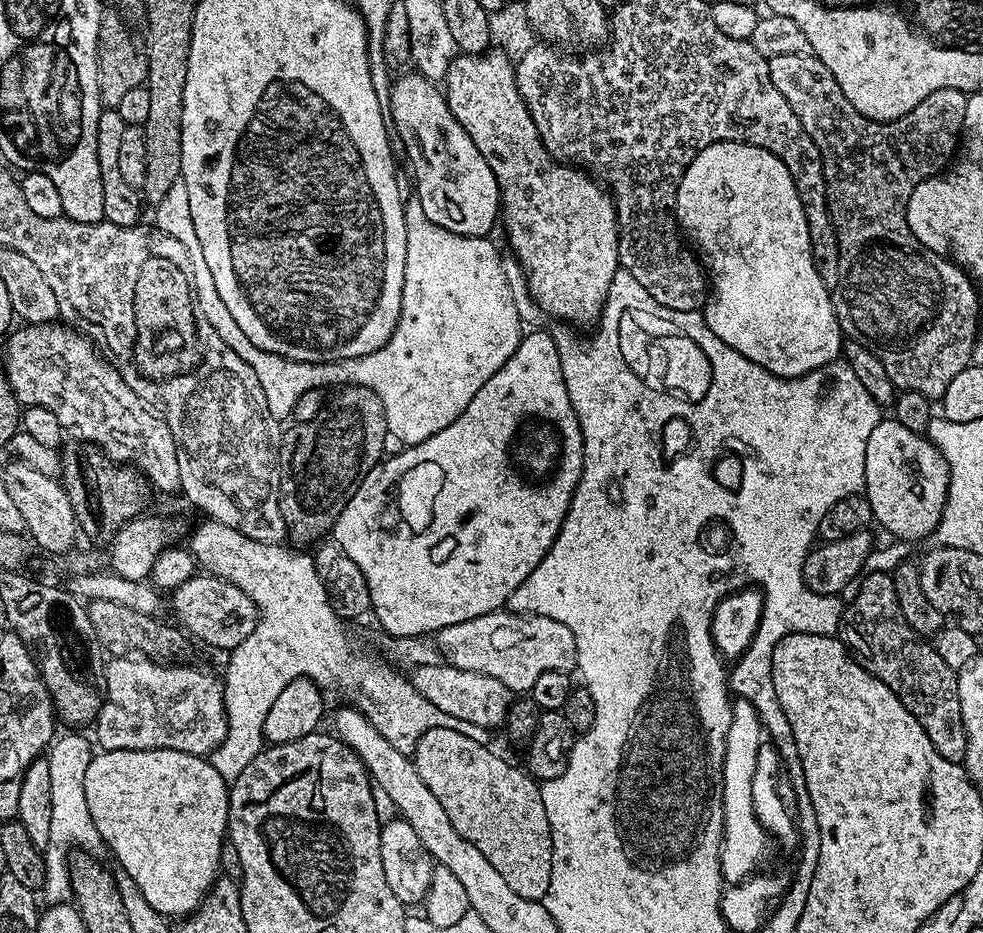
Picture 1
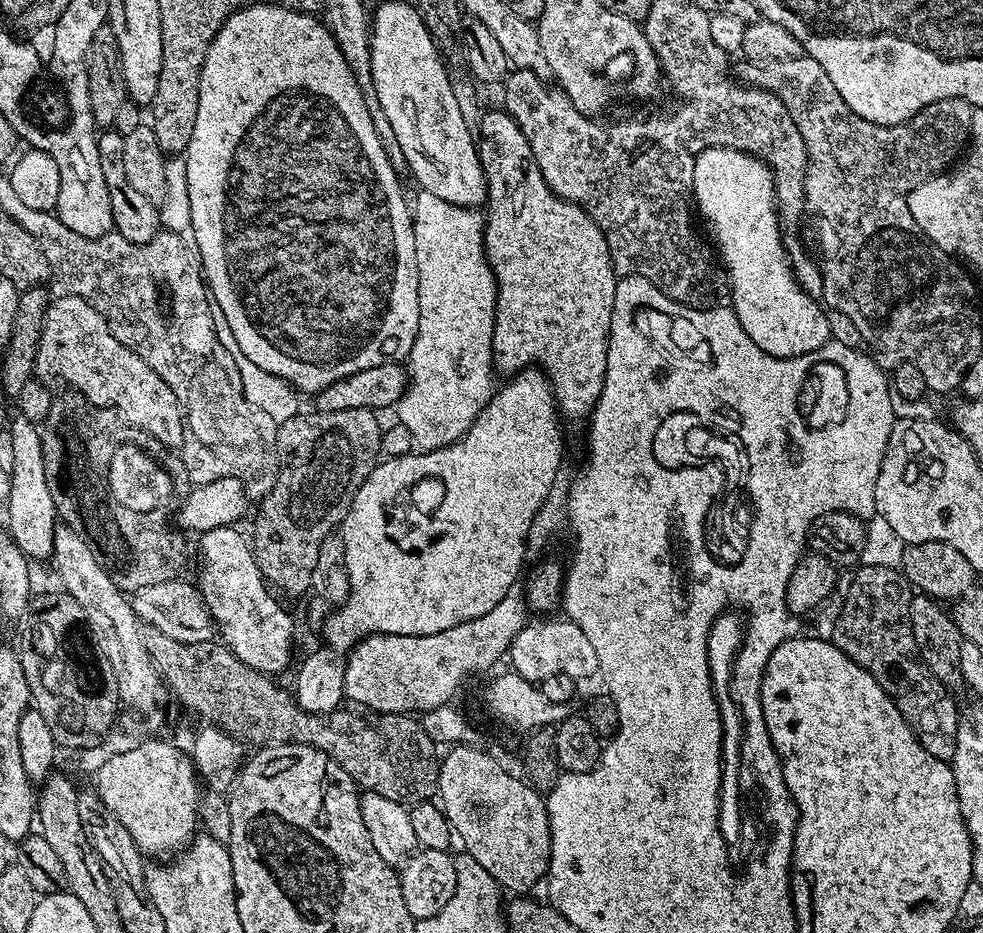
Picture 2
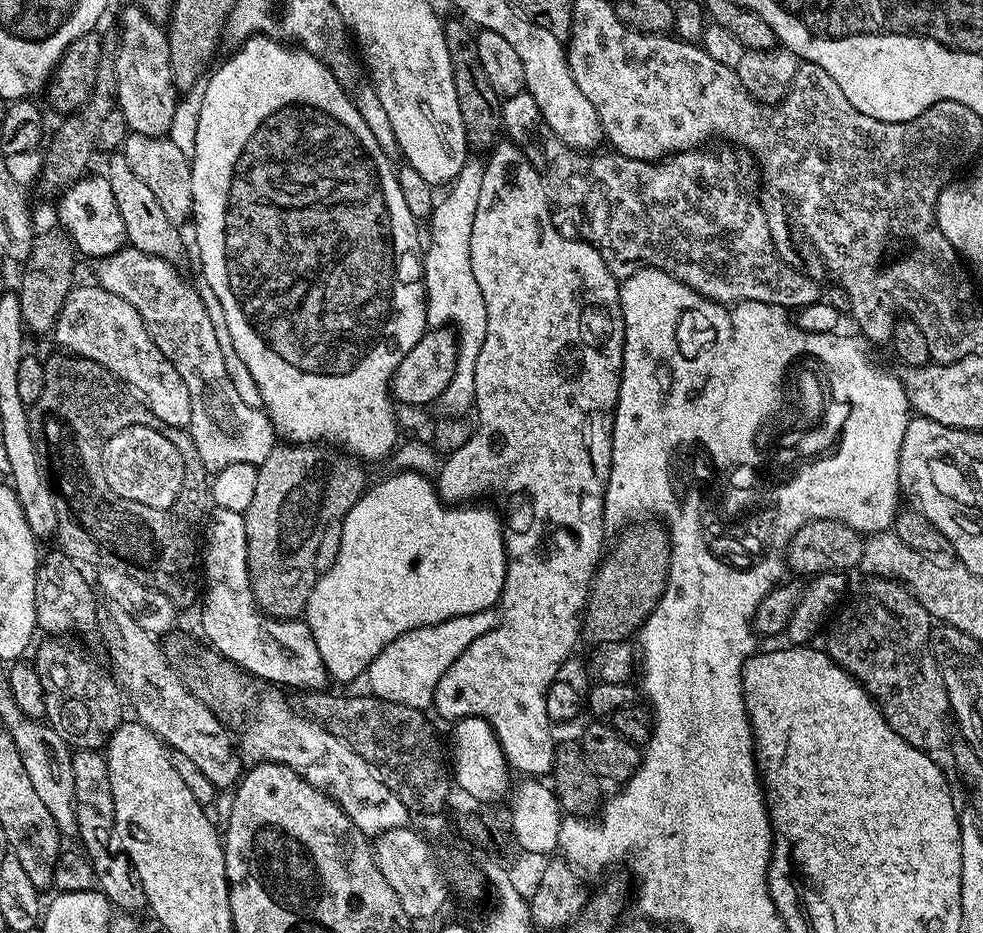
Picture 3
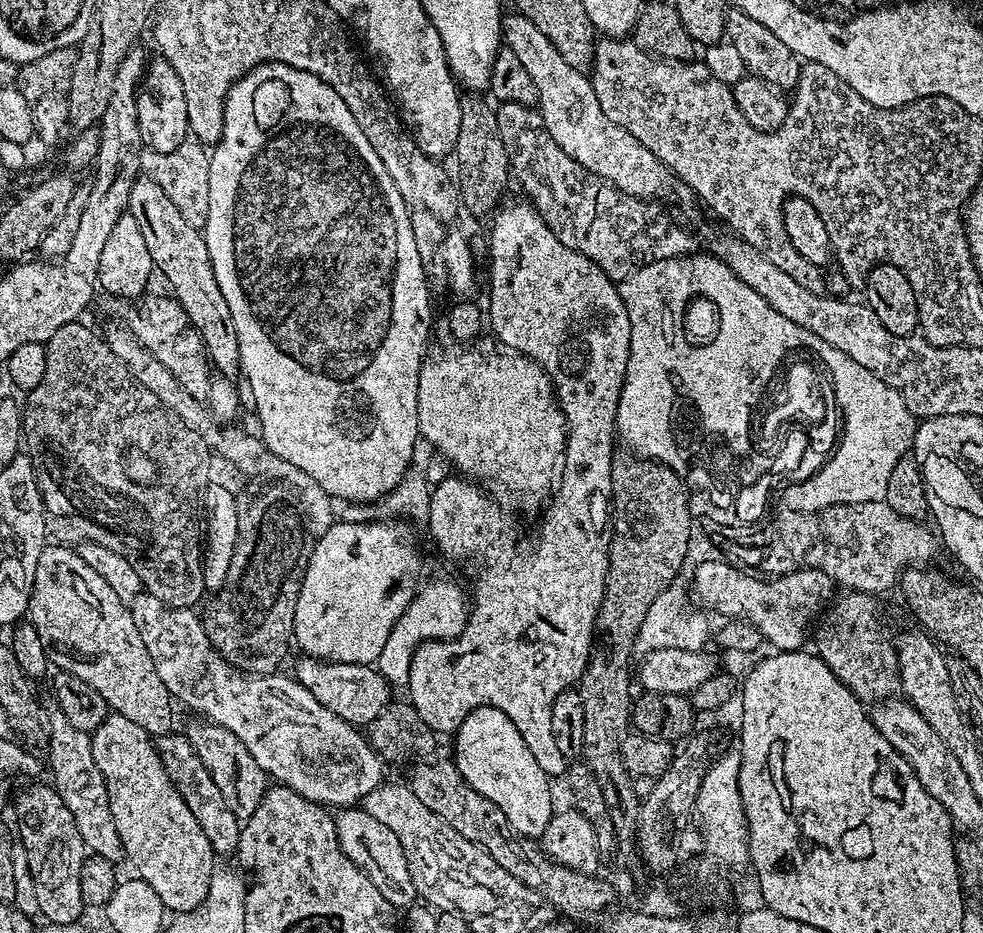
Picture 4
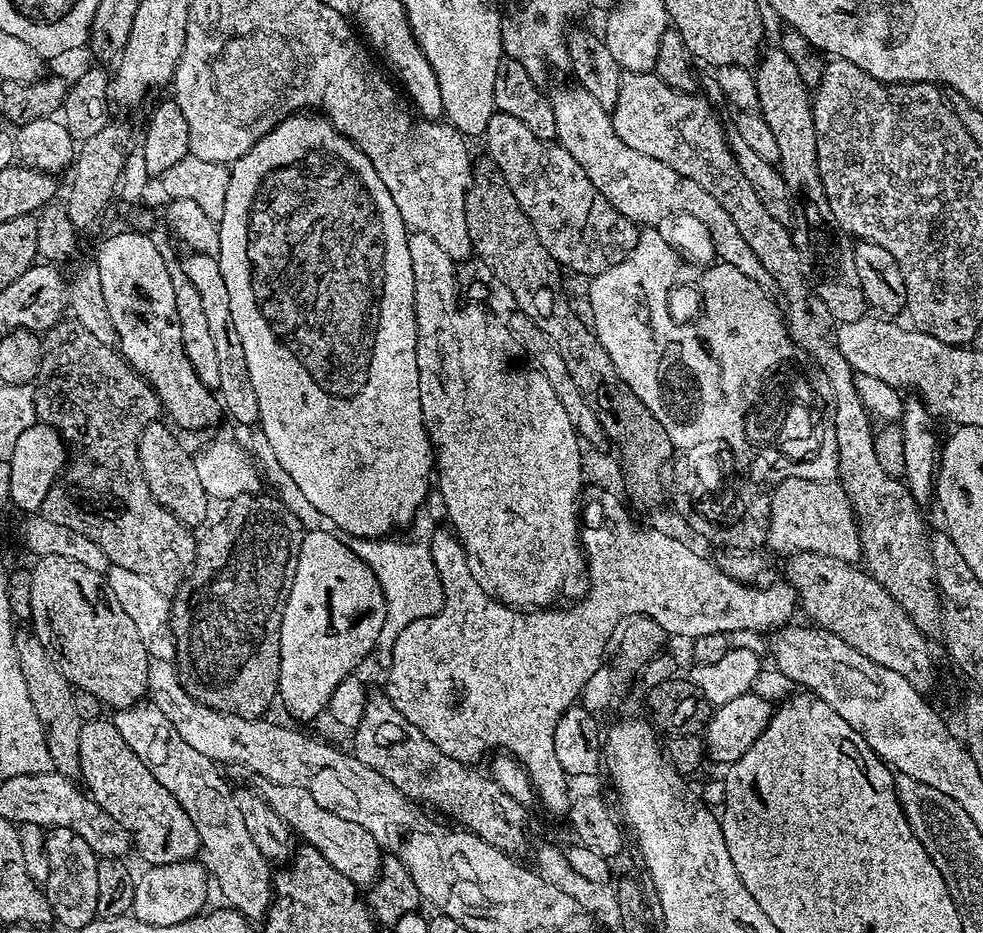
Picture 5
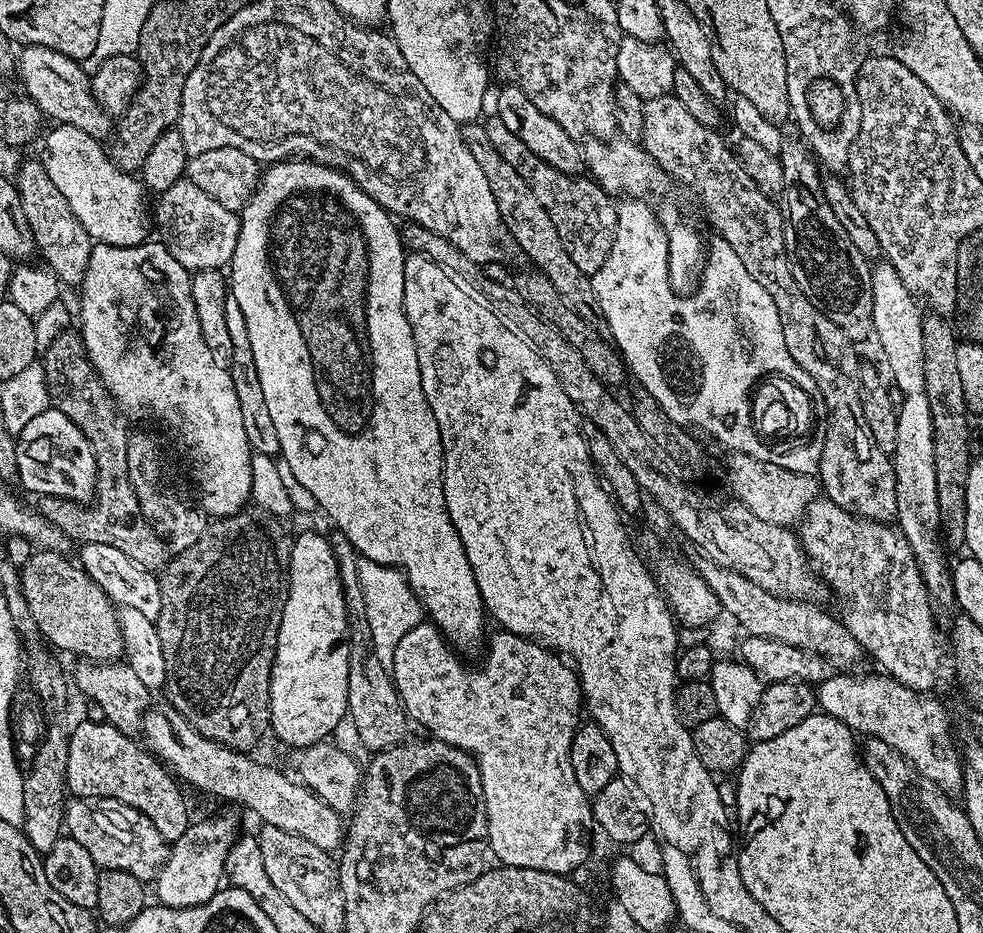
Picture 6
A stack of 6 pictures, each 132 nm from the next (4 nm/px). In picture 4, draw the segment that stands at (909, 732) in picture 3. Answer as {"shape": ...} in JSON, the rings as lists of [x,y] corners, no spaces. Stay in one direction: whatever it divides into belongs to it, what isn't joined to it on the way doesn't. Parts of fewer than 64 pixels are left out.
{"shape":[[[851,590],[840,595],[831,601],[830,607],[815,625],[815,655],[824,659],[826,666],[830,666],[836,677],[862,702],[883,702],[895,697],[900,692],[900,663],[896,657],[898,648],[880,621],[877,597]]]}

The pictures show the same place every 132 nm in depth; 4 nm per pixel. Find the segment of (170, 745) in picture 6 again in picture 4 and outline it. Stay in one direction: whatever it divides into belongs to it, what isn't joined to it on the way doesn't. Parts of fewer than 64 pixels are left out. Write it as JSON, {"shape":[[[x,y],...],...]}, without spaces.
{"shape":[[[360,806],[339,809],[334,819],[338,842],[346,858],[350,858],[350,862],[354,862],[354,866],[358,866],[358,870],[362,870],[366,878],[378,886],[382,898],[386,898],[393,908],[407,910],[413,907],[418,900],[416,887],[410,878],[410,866],[406,862],[406,854],[402,854],[402,842],[398,842],[398,837]]]}

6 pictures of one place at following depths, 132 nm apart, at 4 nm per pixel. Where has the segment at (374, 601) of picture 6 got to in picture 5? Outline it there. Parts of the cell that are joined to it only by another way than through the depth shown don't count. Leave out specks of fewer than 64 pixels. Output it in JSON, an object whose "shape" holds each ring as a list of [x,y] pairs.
{"shape":[[[353,536],[350,540],[352,553],[362,558],[362,562],[366,562],[374,570],[386,598],[386,622],[382,622],[382,634],[375,647],[378,656],[380,652],[380,660],[384,666],[391,665],[398,634],[402,634],[402,630],[406,630],[410,622],[441,612],[445,601],[431,547],[427,543],[411,544],[408,540],[392,539]]]}

